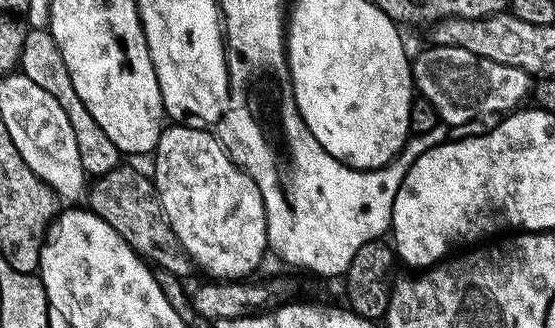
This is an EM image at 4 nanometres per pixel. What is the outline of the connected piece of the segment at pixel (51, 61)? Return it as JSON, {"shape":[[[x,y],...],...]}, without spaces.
{"shape":[[[31,28],[25,38],[21,71],[24,76],[33,78],[41,90],[49,90],[57,102],[61,102],[61,110],[69,114],[69,123],[73,126],[73,134],[77,134],[77,150],[81,153],[81,166],[88,177],[98,178],[109,174],[115,168],[120,167],[121,153],[113,142],[109,142],[109,134],[97,126],[93,114],[85,110],[85,102],[77,98],[77,90],[73,90],[73,82],[69,78],[69,70],[65,70],[65,58],[61,58],[61,50],[57,50],[57,42],[53,42],[50,31],[47,28]]]}

